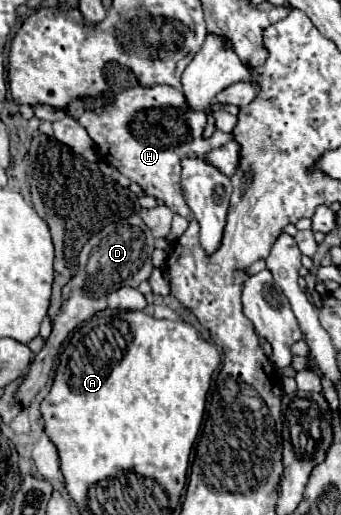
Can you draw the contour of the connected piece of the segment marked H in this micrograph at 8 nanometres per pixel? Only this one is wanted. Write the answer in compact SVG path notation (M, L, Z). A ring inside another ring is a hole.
M133 87L115 97L115 103L101 113L85 111L79 123L87 129L89 137L97 145L97 153L103 161L117 167L127 179L137 183L147 195L165 203L173 213L189 217L191 209L181 193L181 159L185 155L205 155L215 147L233 141L231 133L215 131L213 139L201 139L205 129L205 113L191 111L183 93L167 87Z

